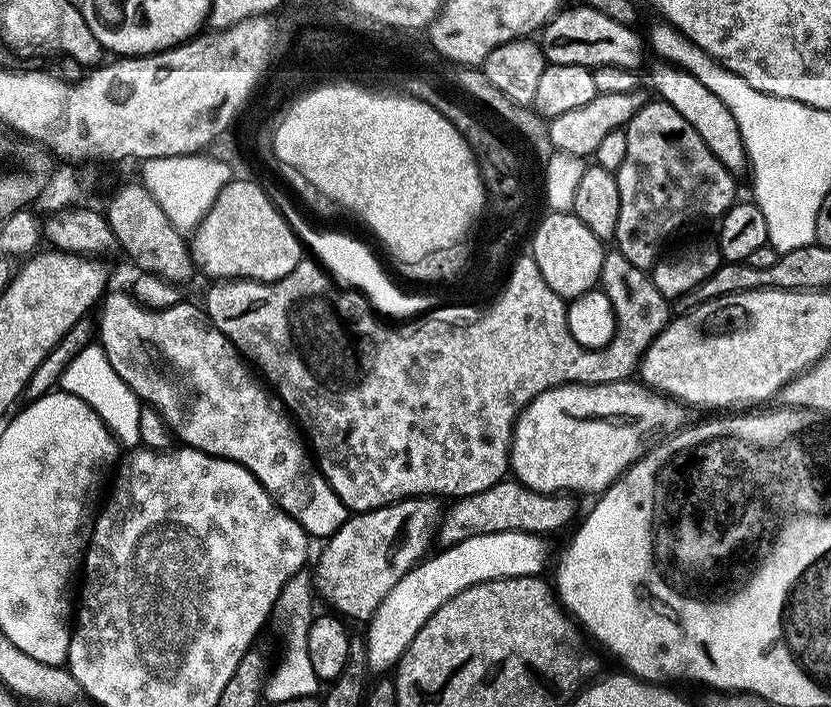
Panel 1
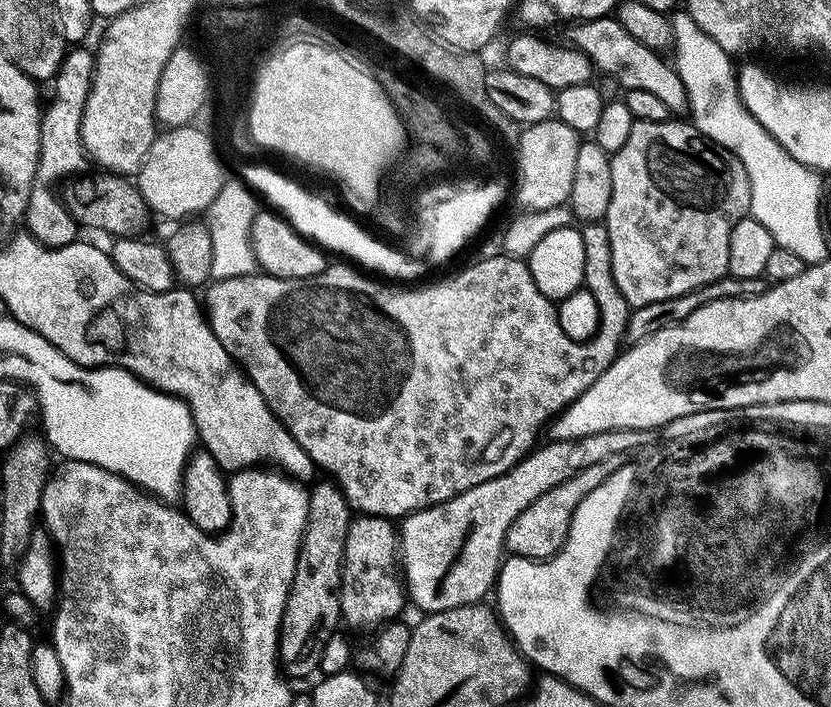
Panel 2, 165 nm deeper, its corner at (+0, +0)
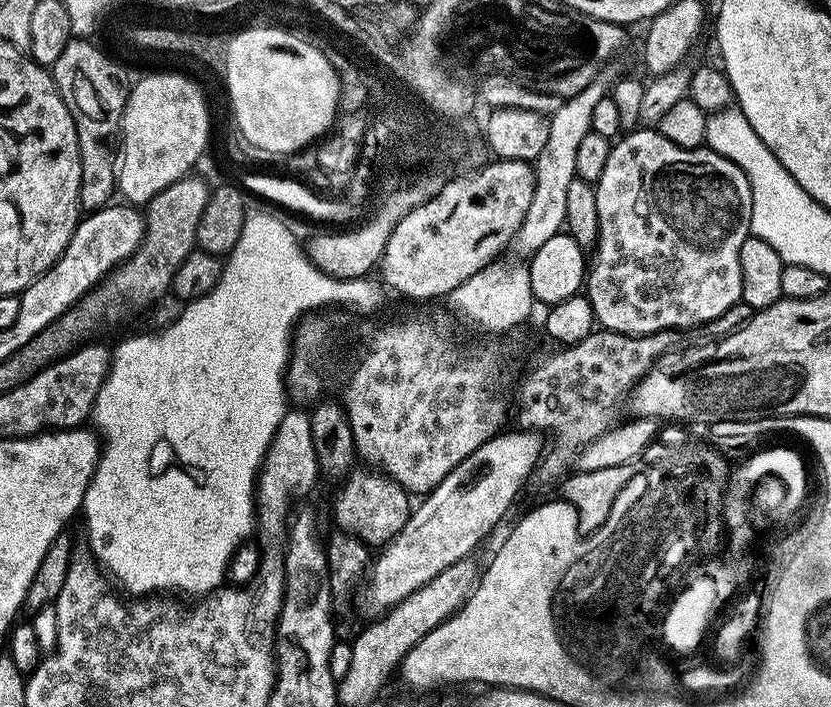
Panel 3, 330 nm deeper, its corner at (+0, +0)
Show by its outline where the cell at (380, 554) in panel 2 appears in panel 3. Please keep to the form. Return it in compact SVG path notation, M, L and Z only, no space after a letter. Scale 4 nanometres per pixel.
M364 466L351 471L339 485L341 488L336 496L336 520L340 524L337 525L339 531L349 532L368 545L369 549L380 550L398 538L398 534L402 534L406 522L410 522L412 517L414 500L401 484L396 484L383 472L361 467Z

